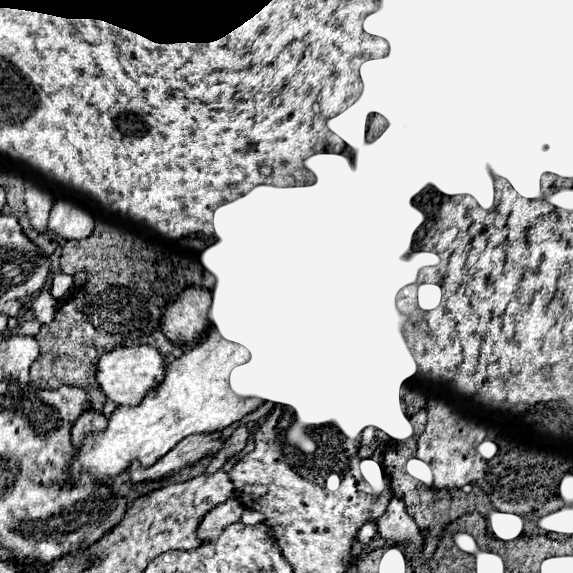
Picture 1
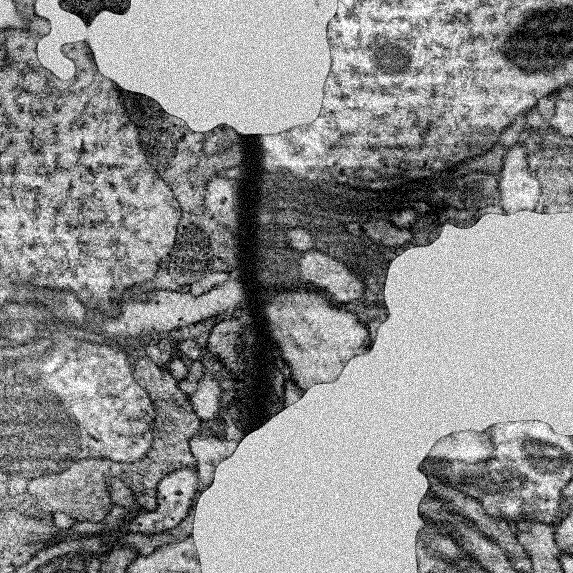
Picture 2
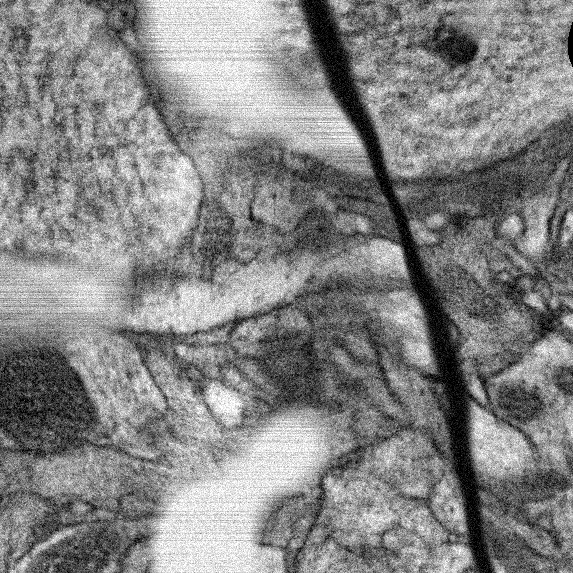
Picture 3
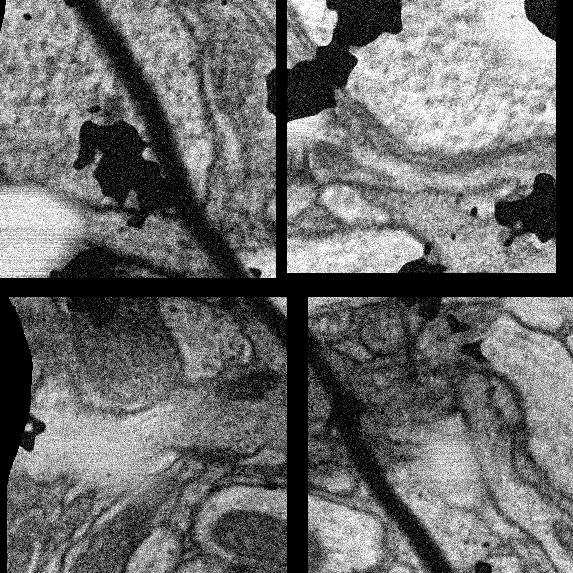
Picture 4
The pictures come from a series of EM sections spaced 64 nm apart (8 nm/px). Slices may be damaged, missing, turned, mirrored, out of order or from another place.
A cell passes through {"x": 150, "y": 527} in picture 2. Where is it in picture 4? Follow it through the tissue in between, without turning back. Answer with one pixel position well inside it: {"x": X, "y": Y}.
{"x": 94, "y": 565}

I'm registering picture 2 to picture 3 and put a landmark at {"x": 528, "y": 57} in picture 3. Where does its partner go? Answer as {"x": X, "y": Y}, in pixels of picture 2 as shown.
{"x": 471, "y": 66}

